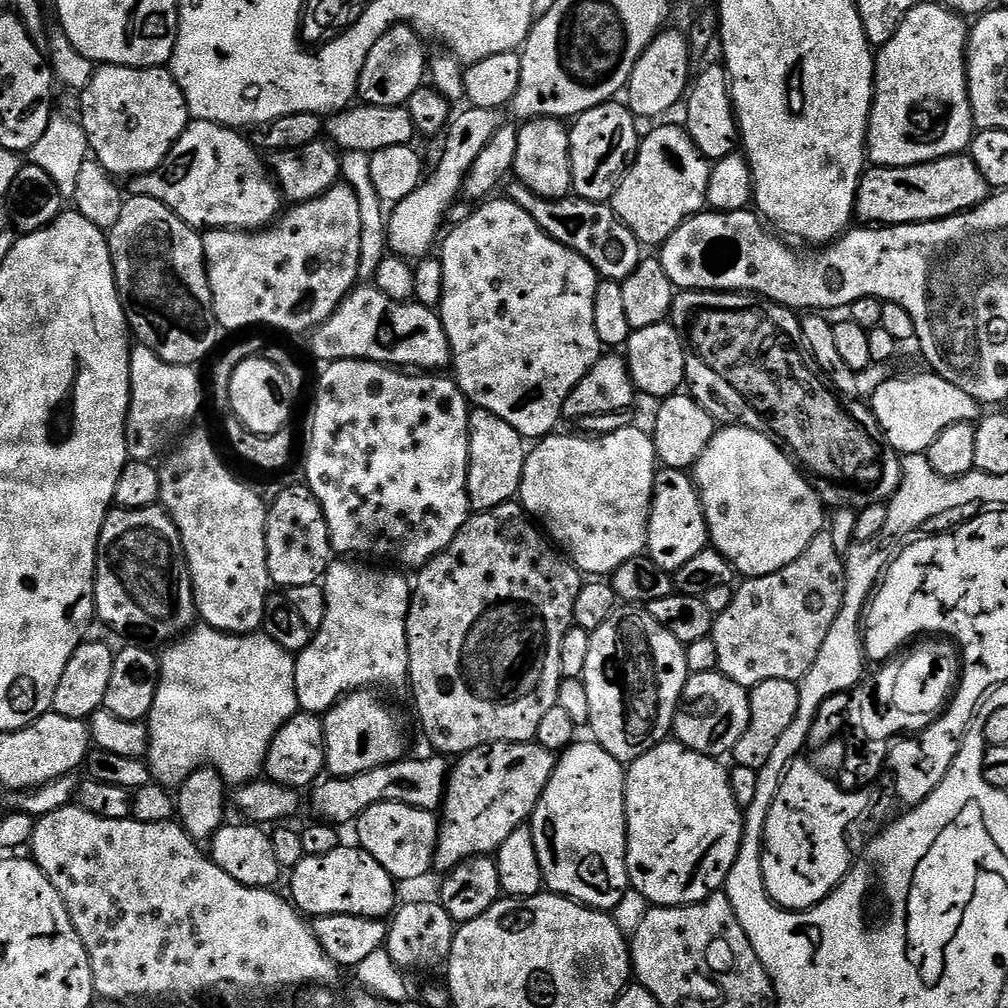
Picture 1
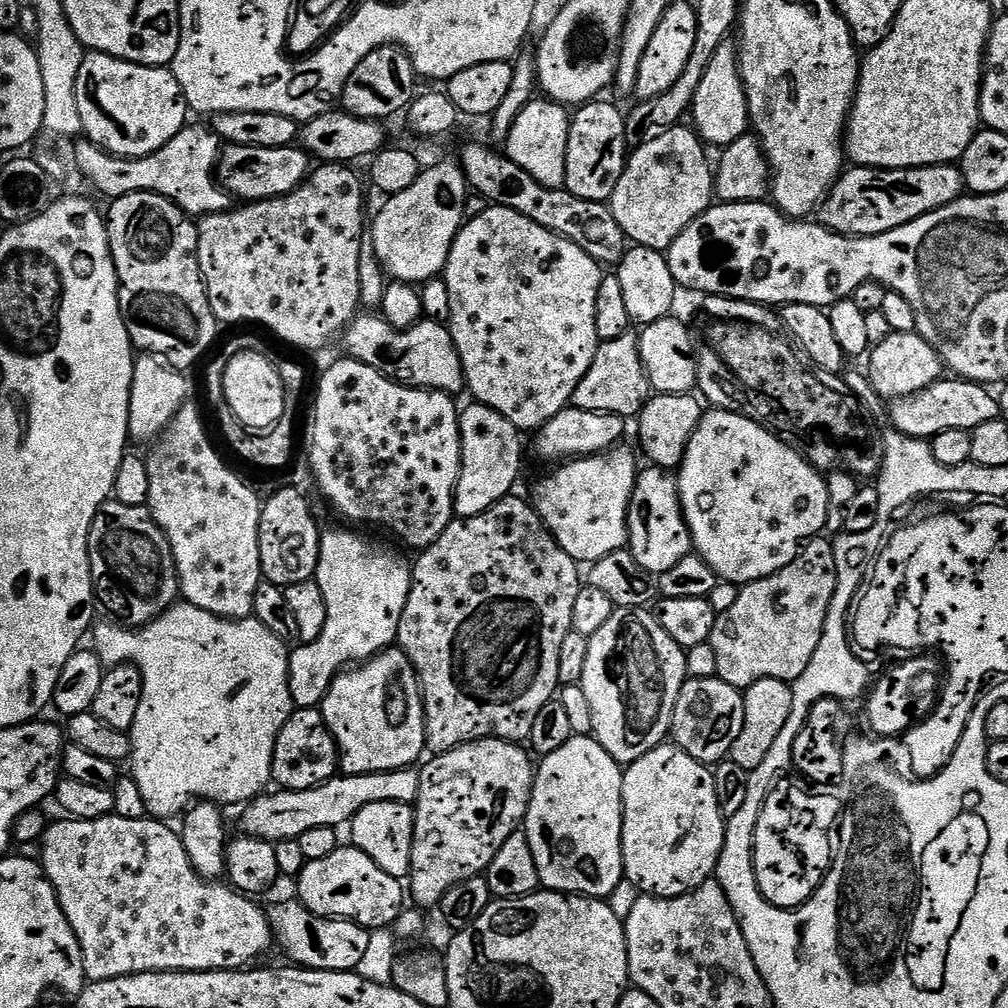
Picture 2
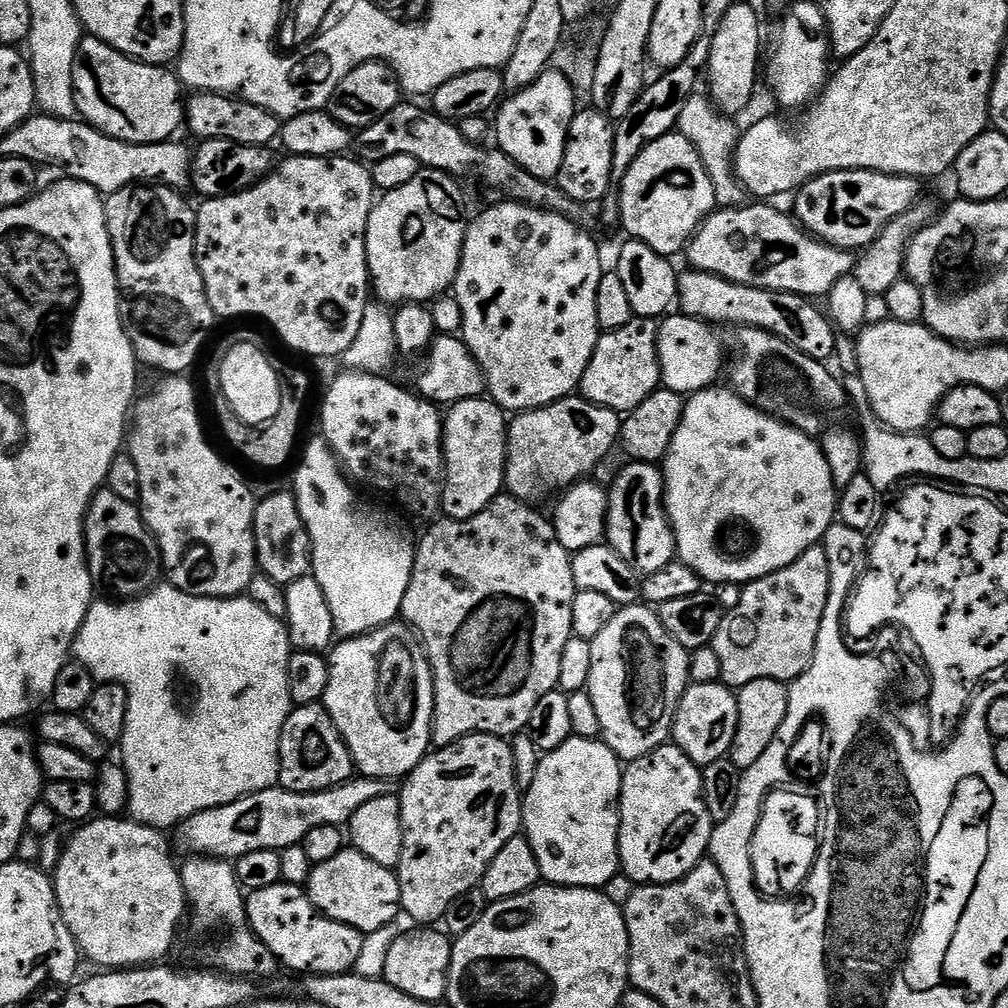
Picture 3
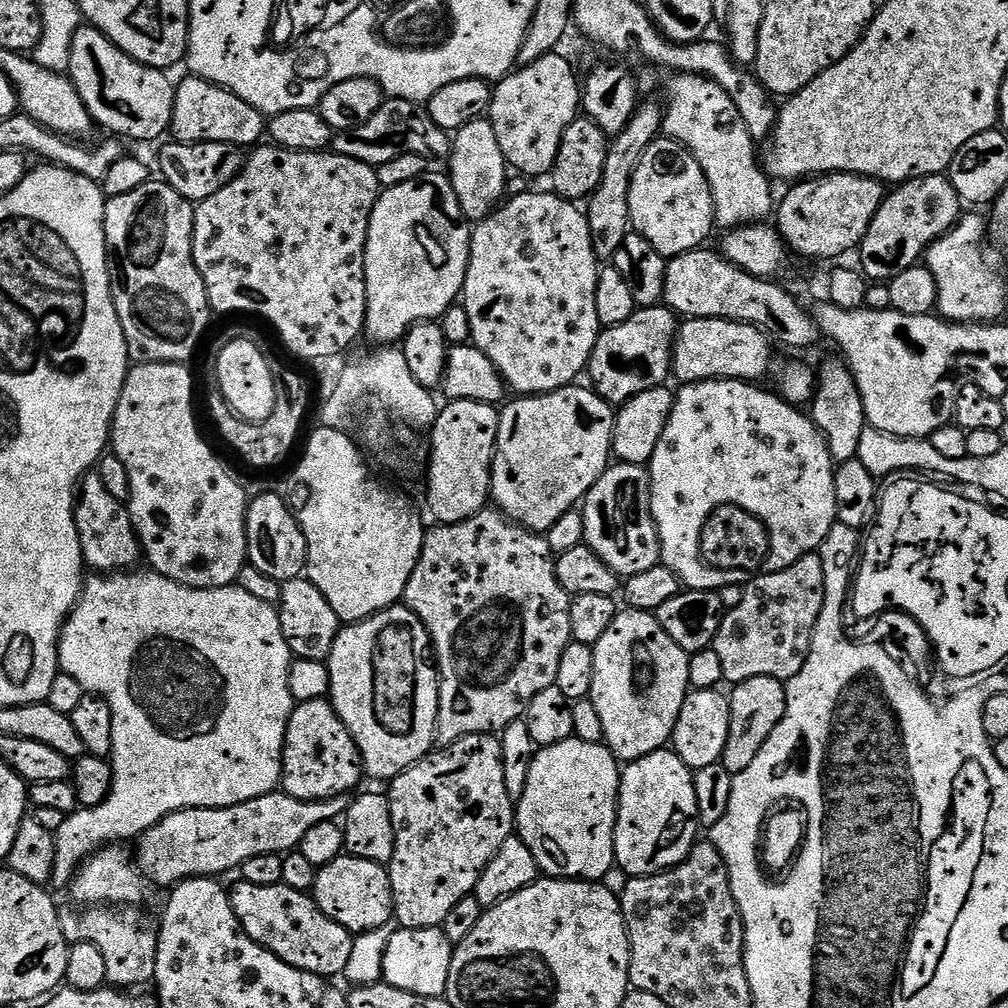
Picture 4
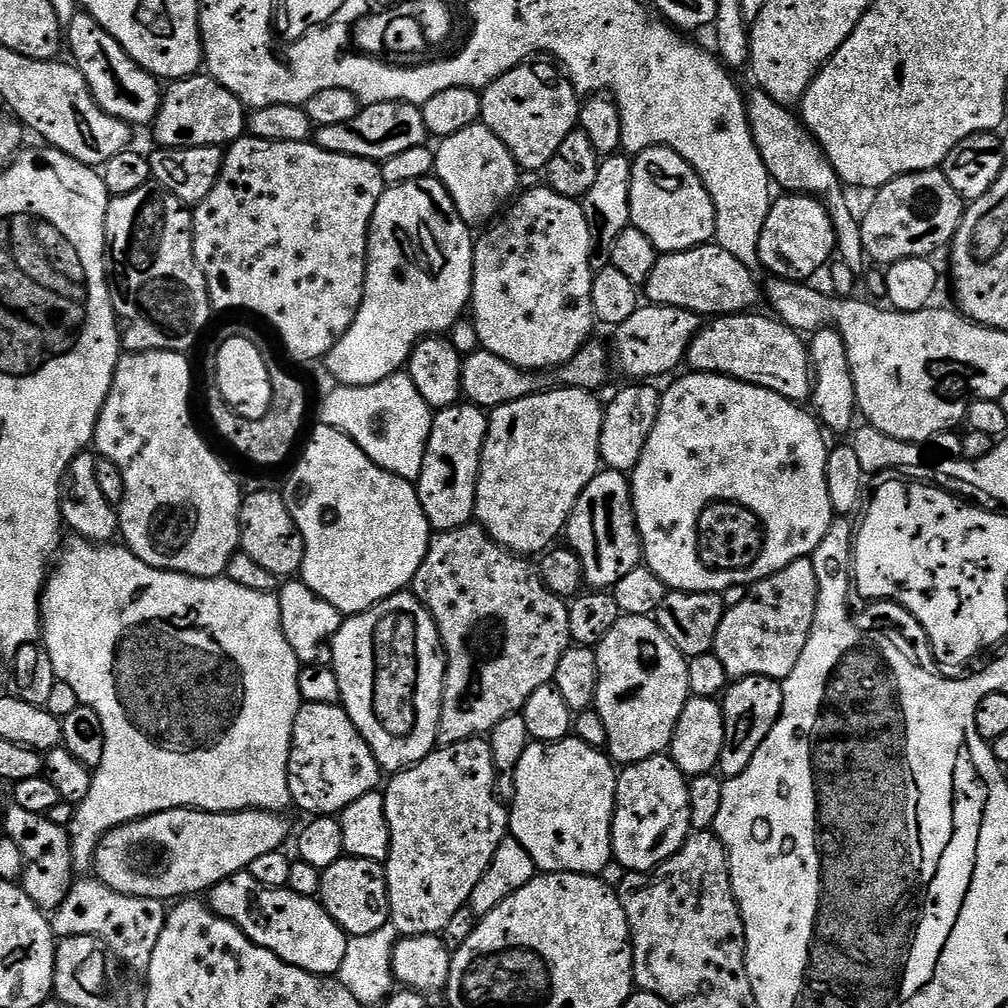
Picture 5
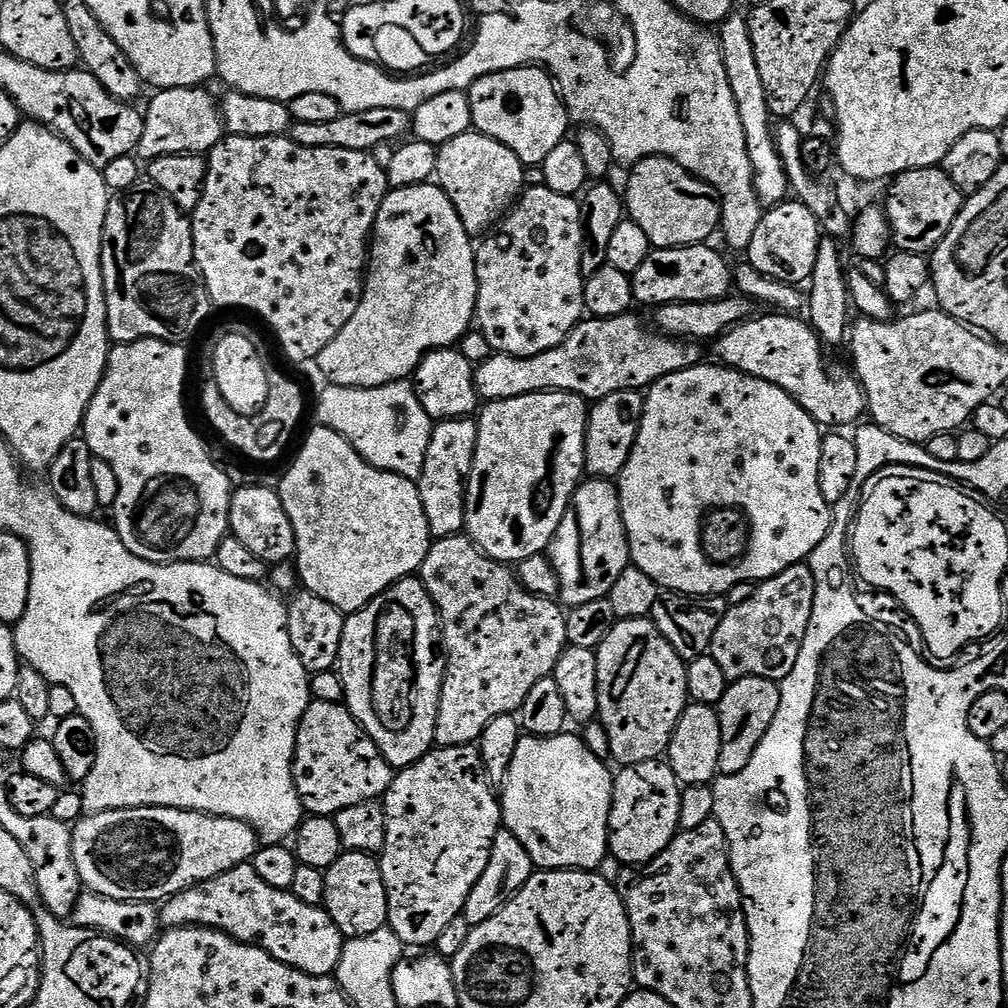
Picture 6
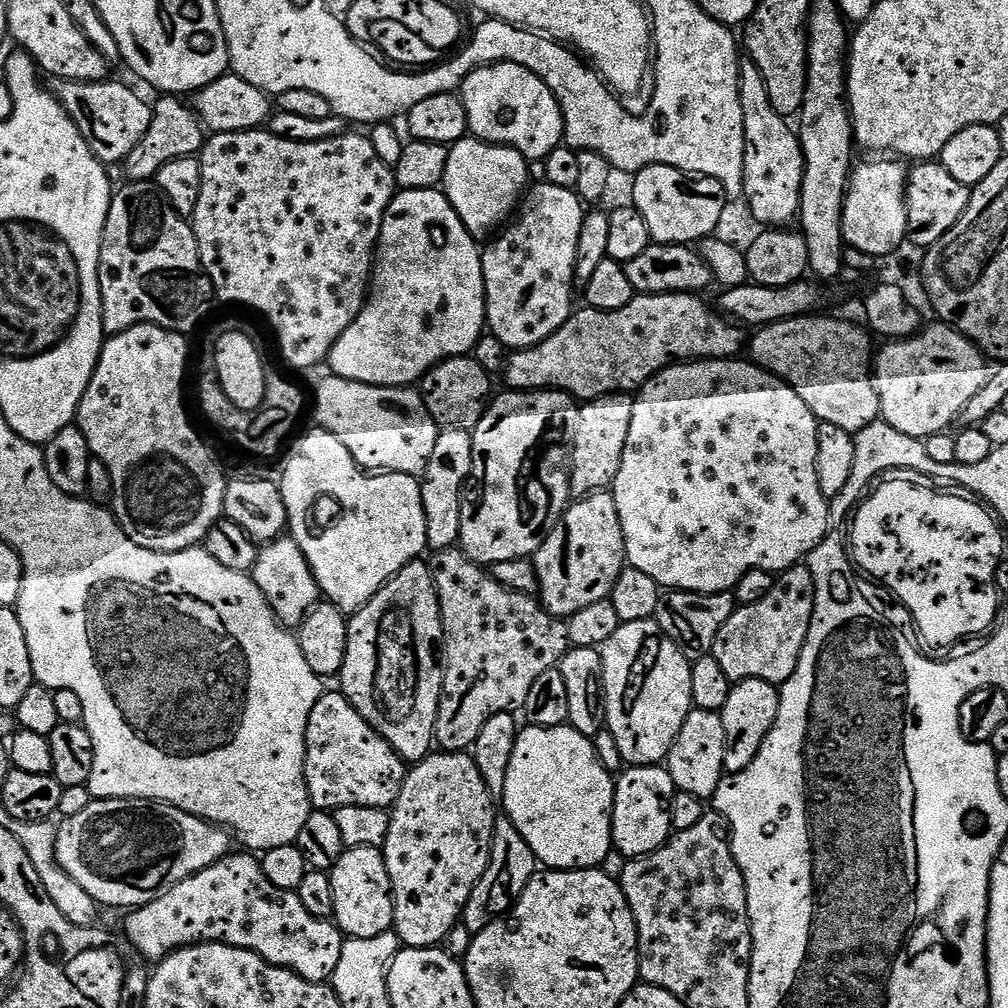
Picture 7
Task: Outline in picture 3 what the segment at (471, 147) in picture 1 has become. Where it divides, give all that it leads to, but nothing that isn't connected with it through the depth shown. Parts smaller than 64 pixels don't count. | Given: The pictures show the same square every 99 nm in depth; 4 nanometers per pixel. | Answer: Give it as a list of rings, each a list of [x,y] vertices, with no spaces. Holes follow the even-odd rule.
[[[421,167],[420,173],[410,178],[406,186],[398,186],[398,190],[383,193],[373,203],[366,230],[366,254],[370,288],[381,304],[399,306],[431,302],[445,295],[455,285],[460,251],[469,226],[469,221],[464,220],[464,192],[456,184],[459,184],[457,177],[447,172]]]

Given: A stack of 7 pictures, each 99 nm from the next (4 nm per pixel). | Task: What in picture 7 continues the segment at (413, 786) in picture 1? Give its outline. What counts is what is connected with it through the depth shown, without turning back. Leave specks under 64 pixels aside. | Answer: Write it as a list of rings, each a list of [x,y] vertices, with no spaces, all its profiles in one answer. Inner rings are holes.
[[[93,799],[86,810],[59,822],[55,829],[57,864],[104,908],[146,906],[178,882],[214,866],[229,855],[228,847],[234,844],[220,825],[150,800]]]

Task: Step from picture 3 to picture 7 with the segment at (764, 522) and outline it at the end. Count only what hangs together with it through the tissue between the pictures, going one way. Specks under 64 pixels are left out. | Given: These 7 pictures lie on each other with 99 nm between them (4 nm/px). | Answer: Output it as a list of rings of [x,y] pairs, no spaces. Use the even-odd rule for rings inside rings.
[[[745,360],[669,364],[635,393],[622,466],[610,491],[622,522],[627,563],[650,574],[661,589],[732,592],[750,570],[779,574],[797,567],[830,531],[830,501],[822,494],[816,473],[820,429],[816,415],[789,384]]]

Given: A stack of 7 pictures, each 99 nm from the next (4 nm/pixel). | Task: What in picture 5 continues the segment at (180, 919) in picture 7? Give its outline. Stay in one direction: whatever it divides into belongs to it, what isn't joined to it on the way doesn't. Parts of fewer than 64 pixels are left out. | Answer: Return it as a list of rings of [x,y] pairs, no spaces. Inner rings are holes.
[[[246,870],[230,874],[230,878],[222,878],[222,882],[209,888],[206,903],[215,916],[238,926],[246,938],[270,950],[290,966],[298,966],[315,976],[335,977],[342,966],[342,958],[346,958],[350,937],[334,918],[330,918],[319,899],[294,894],[288,887],[262,886],[262,882]]]

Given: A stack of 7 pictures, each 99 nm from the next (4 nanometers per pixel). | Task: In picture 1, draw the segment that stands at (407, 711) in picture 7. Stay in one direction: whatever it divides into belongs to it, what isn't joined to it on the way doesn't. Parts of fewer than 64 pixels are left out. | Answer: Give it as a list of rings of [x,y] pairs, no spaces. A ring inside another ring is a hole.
[[[372,690],[349,692],[330,711],[323,713],[324,762],[333,777],[357,776],[366,770],[405,759],[404,728],[400,720]]]

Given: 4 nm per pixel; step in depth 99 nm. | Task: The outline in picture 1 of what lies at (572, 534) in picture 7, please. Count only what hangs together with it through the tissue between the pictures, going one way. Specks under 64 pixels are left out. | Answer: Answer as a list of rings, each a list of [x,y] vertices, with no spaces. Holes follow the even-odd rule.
[[[661,467],[656,474],[652,509],[648,519],[648,546],[646,549],[648,559],[654,561],[658,566],[662,566],[662,570],[675,574],[682,566],[686,566],[686,562],[690,562],[690,558],[702,554],[702,550],[709,547],[709,544],[706,514],[702,510],[695,479],[683,468]]]

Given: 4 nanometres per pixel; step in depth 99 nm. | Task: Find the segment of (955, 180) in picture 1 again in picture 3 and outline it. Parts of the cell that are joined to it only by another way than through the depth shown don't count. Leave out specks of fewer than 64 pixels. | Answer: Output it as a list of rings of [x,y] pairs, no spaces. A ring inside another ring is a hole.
[[[855,168],[841,172],[823,172],[813,180],[805,182],[795,193],[795,219],[805,232],[835,248],[845,250],[863,250],[880,237],[880,232],[894,218],[898,218],[906,210],[910,210],[921,199],[921,181],[914,176],[890,176],[887,172],[871,172]]]

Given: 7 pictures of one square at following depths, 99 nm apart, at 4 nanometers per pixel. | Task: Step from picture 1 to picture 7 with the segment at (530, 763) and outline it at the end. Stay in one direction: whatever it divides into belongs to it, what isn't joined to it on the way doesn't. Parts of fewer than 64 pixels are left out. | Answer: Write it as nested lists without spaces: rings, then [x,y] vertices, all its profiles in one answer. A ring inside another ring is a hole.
[[[436,750],[407,769],[402,790],[390,809],[390,834],[386,834],[382,849],[392,883],[394,931],[403,947],[443,945],[452,927],[461,923],[464,908],[492,857],[492,839],[498,819],[498,804],[492,801],[492,796],[493,789],[483,781],[474,756],[467,751]]]

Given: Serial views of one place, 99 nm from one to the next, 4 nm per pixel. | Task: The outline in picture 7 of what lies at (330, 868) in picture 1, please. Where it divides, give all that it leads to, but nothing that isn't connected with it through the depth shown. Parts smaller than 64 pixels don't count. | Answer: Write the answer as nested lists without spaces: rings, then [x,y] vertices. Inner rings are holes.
[[[349,848],[331,868],[334,886],[334,923],[345,937],[378,938],[394,924],[392,883],[386,870],[383,851],[379,848]]]

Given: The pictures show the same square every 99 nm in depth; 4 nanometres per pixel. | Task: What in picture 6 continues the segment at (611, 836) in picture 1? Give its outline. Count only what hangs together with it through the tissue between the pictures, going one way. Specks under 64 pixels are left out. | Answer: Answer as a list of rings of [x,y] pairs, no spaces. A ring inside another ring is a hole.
[[[521,735],[513,761],[502,781],[502,824],[526,846],[533,865],[540,870],[596,870],[608,851],[608,819],[612,809],[613,773],[584,745],[579,735]]]

